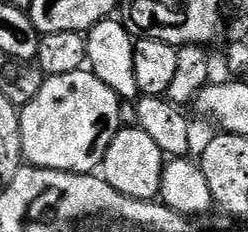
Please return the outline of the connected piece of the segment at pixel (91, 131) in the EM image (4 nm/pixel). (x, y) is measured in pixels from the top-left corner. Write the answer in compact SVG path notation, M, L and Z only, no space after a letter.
M90 69L77 72L65 72L65 76L47 76L37 96L19 110L19 127L21 128L21 148L23 157L30 165L40 166L46 170L64 170L70 174L89 174L98 171L105 160L113 136L124 125L124 103L97 78Z

